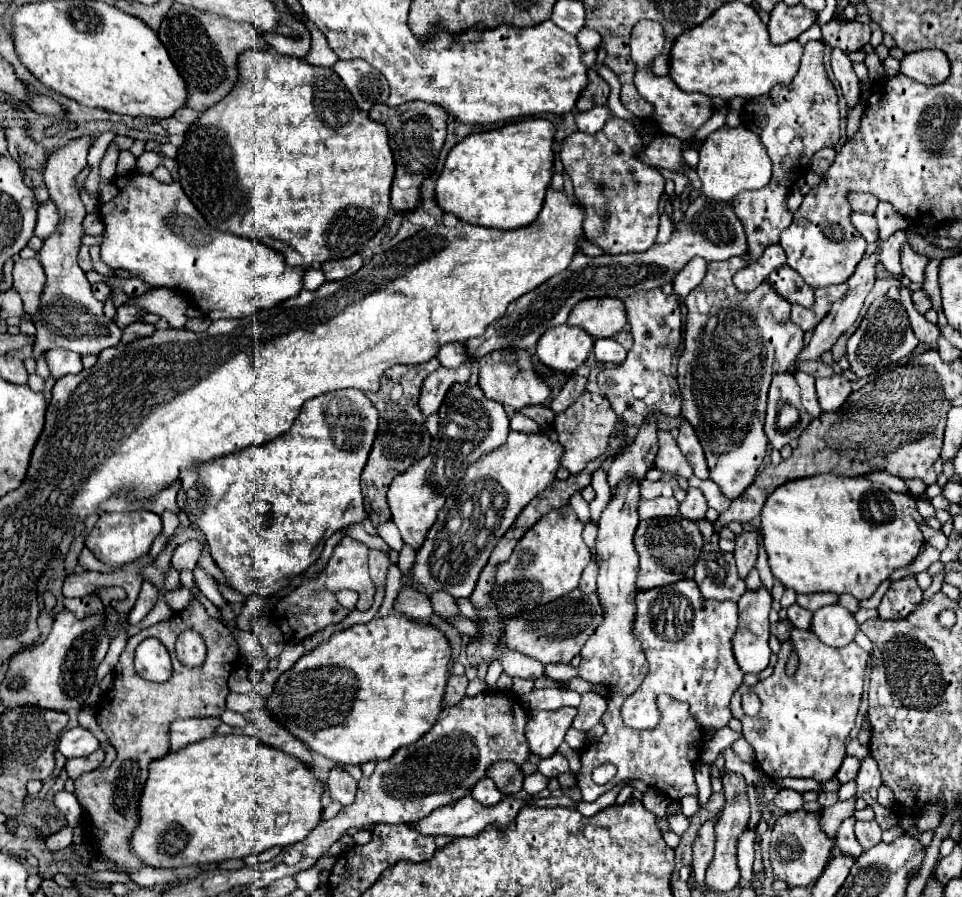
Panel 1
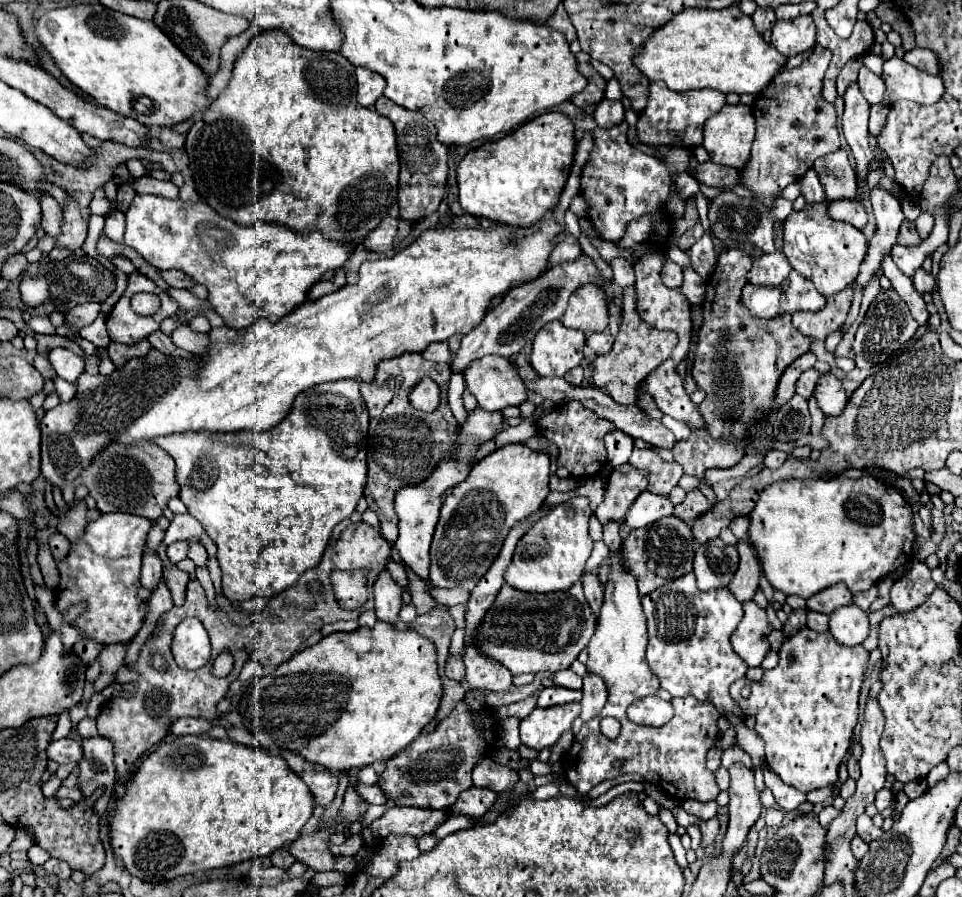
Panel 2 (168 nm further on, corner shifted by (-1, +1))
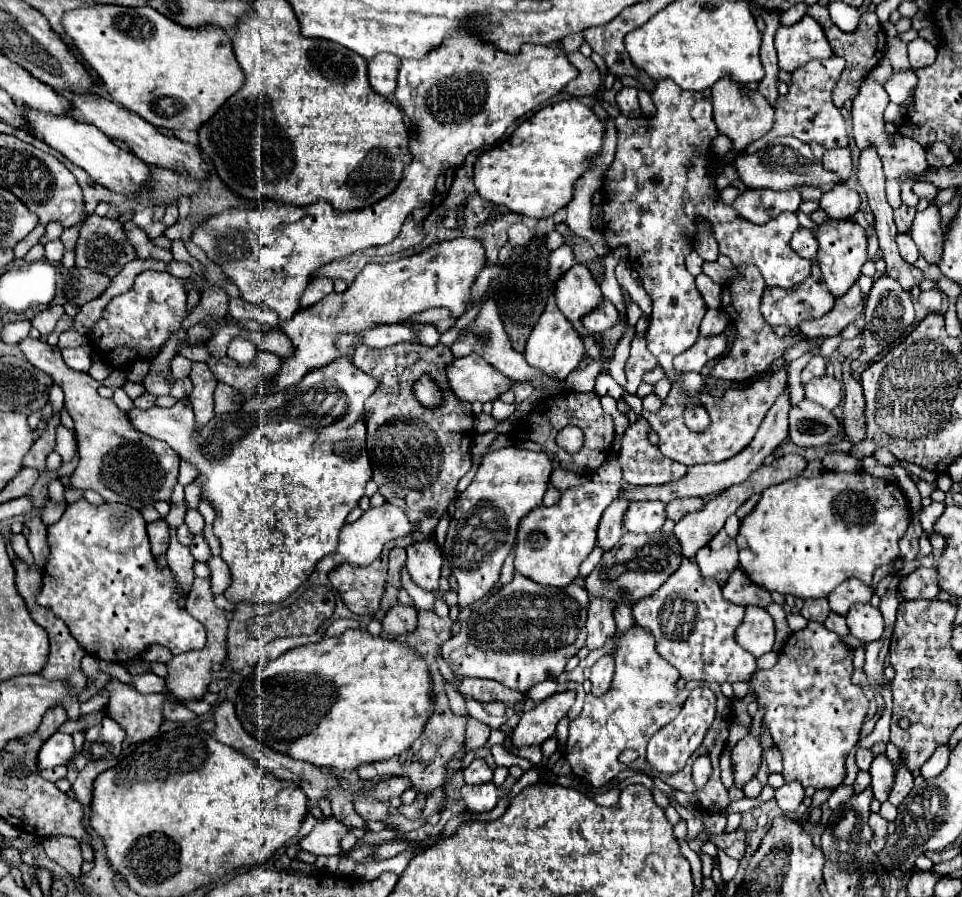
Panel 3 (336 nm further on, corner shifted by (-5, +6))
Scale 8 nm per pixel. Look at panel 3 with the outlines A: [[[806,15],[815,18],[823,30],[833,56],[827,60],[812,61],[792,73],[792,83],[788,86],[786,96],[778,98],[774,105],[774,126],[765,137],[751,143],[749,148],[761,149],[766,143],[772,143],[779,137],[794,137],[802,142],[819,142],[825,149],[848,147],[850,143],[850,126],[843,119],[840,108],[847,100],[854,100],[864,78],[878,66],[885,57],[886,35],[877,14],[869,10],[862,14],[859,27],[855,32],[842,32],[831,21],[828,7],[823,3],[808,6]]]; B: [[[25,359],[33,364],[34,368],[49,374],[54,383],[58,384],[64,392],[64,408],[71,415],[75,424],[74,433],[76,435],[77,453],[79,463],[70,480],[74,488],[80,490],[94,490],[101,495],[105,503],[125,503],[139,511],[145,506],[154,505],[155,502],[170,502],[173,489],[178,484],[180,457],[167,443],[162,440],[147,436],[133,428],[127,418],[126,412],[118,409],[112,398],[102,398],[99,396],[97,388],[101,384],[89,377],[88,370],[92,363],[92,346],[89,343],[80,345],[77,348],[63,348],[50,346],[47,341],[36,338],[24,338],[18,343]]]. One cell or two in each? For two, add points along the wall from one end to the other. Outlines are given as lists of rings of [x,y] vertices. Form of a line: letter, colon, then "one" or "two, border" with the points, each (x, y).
A: two, border (833, 55), (841, 56), (845, 61), (844, 68), (832, 91), (832, 101), (839, 108)
B: two, border (60, 350), (61, 357), (66, 365), (87, 373)

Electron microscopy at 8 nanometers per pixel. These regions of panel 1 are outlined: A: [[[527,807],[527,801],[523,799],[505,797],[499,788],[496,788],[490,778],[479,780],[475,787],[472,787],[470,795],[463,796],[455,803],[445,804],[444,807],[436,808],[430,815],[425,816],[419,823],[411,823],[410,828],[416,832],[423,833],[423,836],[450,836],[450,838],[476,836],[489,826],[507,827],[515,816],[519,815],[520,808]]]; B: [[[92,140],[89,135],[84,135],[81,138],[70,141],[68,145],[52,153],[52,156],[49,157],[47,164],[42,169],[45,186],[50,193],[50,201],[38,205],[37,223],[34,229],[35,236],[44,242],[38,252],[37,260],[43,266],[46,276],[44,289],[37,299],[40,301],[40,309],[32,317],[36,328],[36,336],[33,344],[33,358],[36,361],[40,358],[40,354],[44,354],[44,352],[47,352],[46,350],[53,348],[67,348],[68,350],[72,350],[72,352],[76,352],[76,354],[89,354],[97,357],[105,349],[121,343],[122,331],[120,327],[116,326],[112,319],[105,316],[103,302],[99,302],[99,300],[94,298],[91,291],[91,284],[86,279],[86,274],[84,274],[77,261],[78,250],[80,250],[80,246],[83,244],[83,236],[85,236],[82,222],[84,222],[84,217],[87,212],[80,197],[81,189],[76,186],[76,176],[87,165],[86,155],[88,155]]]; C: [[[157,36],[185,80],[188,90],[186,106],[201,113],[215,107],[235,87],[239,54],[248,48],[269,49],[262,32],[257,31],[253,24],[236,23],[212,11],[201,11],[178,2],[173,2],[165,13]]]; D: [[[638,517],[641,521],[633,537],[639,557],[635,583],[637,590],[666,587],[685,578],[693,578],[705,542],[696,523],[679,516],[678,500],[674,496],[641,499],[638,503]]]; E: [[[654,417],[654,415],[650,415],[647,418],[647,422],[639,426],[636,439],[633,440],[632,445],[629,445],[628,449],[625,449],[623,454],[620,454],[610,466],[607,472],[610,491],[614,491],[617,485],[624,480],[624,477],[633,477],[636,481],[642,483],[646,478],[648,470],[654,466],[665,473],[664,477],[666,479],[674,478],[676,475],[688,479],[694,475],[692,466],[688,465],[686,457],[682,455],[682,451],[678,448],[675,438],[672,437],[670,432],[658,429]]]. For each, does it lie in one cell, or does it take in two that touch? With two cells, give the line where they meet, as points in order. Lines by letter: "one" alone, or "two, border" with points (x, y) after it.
A: two, border (469, 795), (484, 805), (495, 804), (505, 797)
B: two, border (50, 201), (58, 209), (58, 217), (60, 219), (55, 229), (43, 241)
C: one
D: two, border (678, 516), (662, 516), (641, 521)
E: two, border (657, 428), (658, 449), (654, 458), (655, 465)

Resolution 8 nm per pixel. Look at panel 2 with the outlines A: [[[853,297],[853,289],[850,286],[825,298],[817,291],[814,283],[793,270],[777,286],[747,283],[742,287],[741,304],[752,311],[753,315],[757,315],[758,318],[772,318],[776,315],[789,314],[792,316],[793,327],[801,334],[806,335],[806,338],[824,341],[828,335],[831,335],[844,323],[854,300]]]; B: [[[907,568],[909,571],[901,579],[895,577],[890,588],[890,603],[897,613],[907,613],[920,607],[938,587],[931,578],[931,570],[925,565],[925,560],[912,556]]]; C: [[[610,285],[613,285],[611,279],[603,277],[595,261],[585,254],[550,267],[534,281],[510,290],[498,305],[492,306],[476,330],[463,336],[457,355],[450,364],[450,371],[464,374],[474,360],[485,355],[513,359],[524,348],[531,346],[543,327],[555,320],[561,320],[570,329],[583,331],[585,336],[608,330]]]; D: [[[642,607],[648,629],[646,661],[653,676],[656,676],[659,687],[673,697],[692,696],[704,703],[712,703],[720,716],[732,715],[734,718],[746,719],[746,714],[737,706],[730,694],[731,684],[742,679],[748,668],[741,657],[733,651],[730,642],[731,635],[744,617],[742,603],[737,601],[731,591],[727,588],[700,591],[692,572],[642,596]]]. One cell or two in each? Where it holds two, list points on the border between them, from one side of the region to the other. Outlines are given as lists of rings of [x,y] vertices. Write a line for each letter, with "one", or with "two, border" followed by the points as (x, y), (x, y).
A: two, border (826, 298), (824, 305), (818, 310), (799, 310), (791, 315)
B: one
C: two, border (608, 291), (596, 288), (593, 285), (581, 286), (568, 299), (560, 319)
D: one

